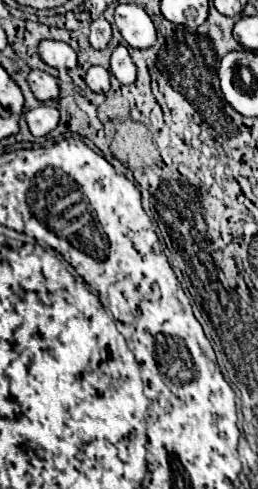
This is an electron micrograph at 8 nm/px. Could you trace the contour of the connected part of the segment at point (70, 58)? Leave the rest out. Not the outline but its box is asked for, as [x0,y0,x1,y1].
[38,39,76,69]

